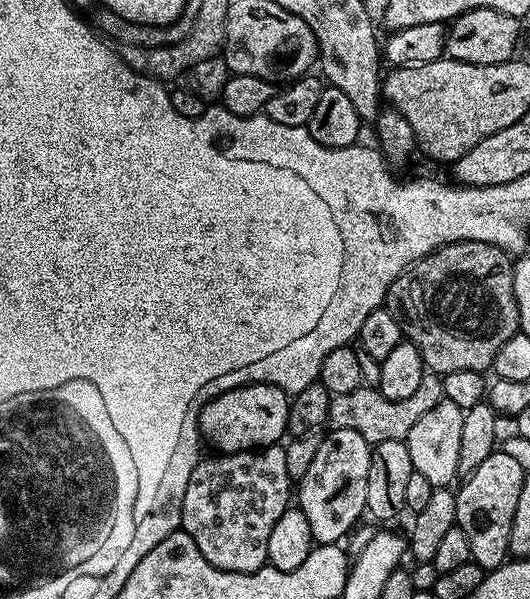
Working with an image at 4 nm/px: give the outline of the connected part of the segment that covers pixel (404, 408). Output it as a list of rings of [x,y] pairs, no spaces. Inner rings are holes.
[[[427,372],[422,377],[416,392],[412,392],[408,400],[388,400],[388,396],[381,394],[378,389],[364,384],[356,388],[356,392],[344,392],[331,397],[328,422],[339,430],[360,432],[360,436],[364,436],[364,440],[371,444],[384,440],[405,440],[408,432],[412,432],[412,424],[416,424],[420,416],[432,412],[432,408],[436,408],[436,404],[443,400],[441,377],[433,372]]]

